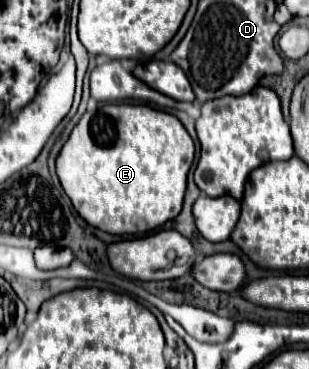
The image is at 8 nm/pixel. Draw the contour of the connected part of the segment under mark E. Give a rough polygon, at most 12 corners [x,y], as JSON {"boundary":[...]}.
{"boundary":[[142,104],[86,112],[56,158],[78,214],[146,234],[180,214],[194,142]]}

